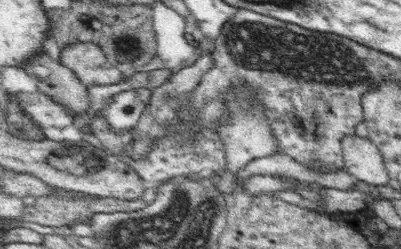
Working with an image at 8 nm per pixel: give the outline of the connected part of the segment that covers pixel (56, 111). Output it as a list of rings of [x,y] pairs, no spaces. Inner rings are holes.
[[[39,91],[40,99],[22,101],[22,108],[29,117],[43,130],[46,127],[70,128],[74,115],[68,109],[52,100],[44,91]]]

